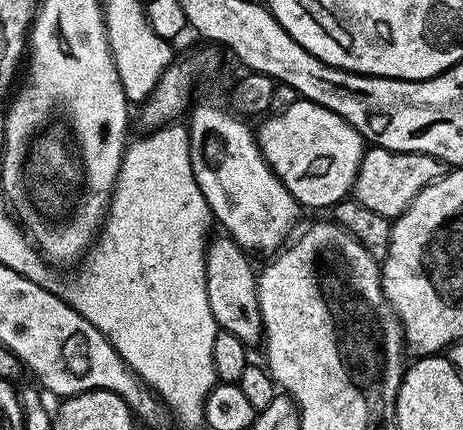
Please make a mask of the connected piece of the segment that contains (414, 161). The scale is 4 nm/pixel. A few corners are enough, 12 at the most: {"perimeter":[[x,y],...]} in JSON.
{"perimeter":[[371,146],[353,198],[399,219],[444,165]]}

